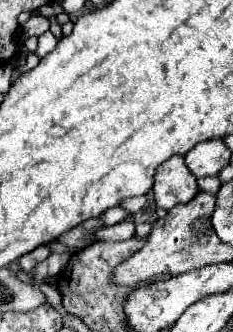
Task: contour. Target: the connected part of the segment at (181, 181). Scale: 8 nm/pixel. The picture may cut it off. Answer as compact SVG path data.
M171 157L171 161L165 161L163 165L159 165L155 173L155 183L153 183L157 207L163 207L165 211L169 211L175 205L191 201L191 197L195 197L197 191L199 191L197 179L185 167L183 157Z

